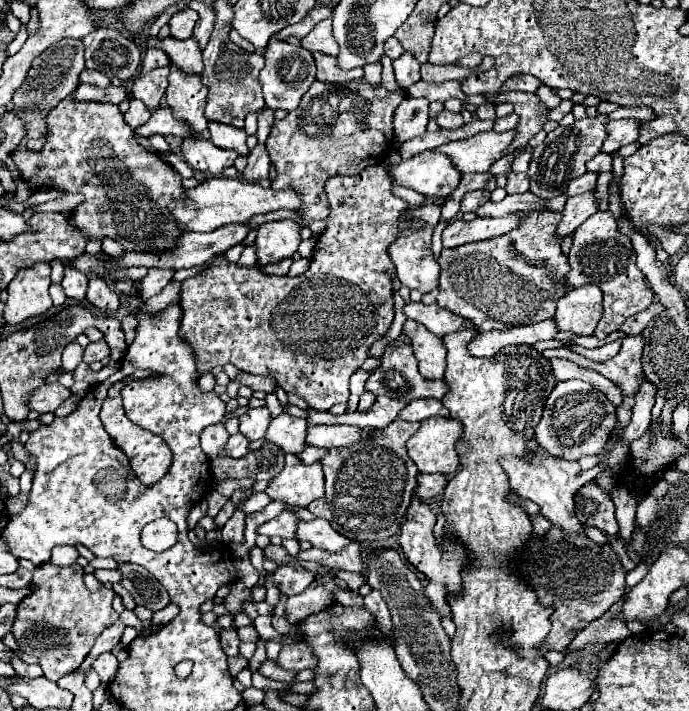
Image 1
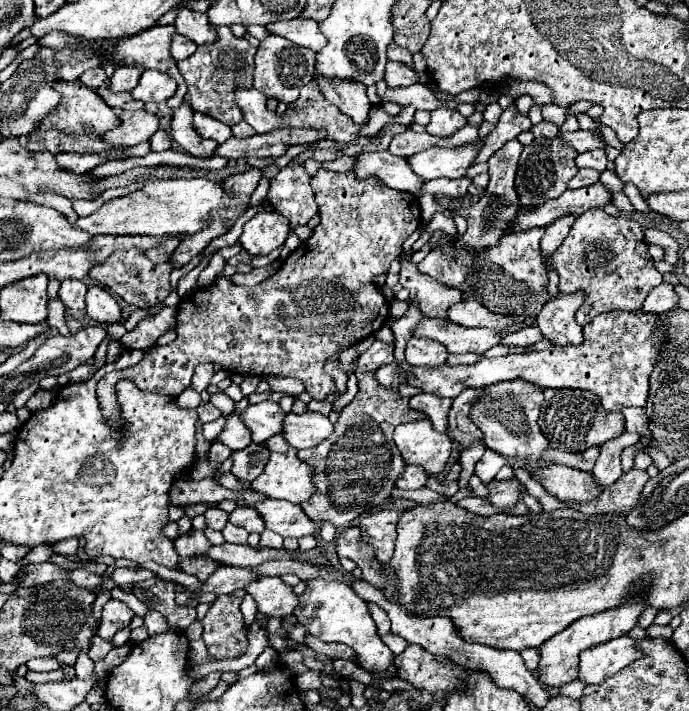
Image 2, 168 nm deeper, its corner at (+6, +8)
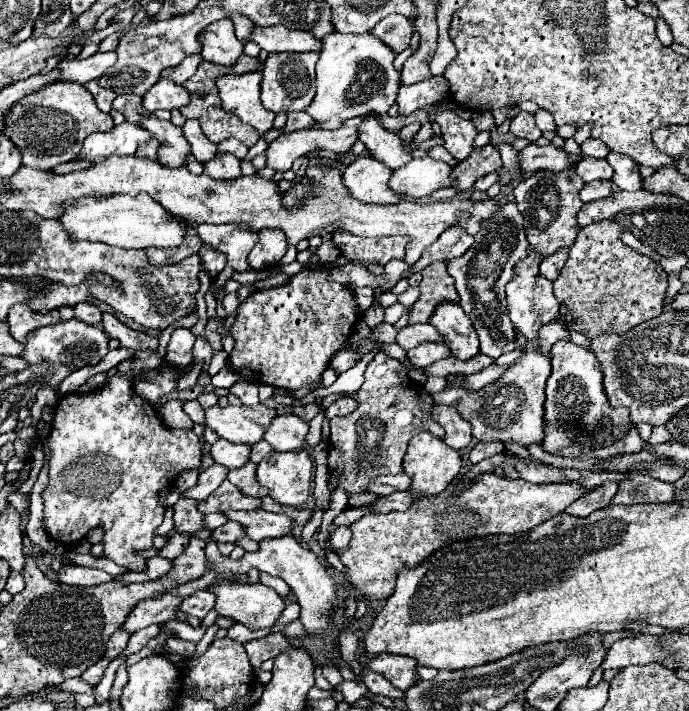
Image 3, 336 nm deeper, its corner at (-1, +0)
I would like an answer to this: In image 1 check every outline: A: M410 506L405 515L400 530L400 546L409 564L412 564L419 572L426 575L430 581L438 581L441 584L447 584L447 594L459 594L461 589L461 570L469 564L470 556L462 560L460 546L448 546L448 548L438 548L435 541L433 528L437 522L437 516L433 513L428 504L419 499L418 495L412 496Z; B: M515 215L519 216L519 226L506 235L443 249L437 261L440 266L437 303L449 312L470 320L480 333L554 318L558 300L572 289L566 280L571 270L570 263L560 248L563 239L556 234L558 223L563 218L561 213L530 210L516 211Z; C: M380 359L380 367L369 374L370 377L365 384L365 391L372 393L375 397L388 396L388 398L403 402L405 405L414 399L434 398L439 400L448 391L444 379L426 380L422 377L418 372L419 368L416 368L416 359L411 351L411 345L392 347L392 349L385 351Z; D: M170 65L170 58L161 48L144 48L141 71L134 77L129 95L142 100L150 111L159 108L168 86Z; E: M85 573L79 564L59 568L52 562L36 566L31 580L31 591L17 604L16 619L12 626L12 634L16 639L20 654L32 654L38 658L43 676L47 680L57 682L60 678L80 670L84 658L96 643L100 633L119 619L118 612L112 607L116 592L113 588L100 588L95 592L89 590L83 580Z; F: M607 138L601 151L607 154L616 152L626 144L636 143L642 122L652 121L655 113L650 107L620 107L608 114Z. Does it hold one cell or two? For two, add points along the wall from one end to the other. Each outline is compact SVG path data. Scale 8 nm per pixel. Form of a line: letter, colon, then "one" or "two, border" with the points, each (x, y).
A: one
B: one
C: one
D: two, border (168, 67), (158, 66), (148, 71), (140, 72)
E: one
F: two, border (611, 121), (613, 119), (632, 118), (637, 119), (640, 123)

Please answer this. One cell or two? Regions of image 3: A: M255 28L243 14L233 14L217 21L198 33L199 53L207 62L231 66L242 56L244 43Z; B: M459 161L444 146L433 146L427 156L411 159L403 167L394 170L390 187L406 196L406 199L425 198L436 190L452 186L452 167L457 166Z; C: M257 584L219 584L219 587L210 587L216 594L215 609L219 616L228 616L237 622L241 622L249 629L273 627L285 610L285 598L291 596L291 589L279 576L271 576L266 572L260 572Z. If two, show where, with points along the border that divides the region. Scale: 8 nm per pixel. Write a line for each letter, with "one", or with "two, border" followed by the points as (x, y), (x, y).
A: two, border (229, 17), (233, 24), (234, 34), (243, 43)
B: two, border (426, 156), (446, 162), (451, 167)
C: two, border (259, 583), (272, 587), (284, 598)

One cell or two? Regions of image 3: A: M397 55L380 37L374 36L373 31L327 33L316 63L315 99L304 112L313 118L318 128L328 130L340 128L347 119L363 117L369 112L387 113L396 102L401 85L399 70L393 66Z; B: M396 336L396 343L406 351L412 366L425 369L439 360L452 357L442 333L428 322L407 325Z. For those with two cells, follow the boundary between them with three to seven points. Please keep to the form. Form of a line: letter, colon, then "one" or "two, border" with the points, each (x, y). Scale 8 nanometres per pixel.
A: one
B: two, border (445, 343), (423, 342), (406, 351)

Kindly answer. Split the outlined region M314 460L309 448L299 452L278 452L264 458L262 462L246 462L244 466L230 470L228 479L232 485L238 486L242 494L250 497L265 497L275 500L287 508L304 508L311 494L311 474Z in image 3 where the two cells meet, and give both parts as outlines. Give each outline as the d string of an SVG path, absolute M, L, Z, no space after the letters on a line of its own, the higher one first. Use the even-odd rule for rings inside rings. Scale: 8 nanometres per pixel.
M309 448L299 452L273 451L257 465L257 481L275 503L304 508L311 494L313 464Z
M246 462L244 466L230 470L228 479L232 485L238 486L242 494L250 497L268 496L268 491L257 481L257 465L255 462Z

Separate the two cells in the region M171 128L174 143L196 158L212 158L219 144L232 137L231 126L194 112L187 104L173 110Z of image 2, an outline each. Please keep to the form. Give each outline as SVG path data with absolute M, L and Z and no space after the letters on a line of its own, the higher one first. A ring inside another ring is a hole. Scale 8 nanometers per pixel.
M181 104L173 110L171 119L171 137L183 151L196 158L212 158L219 144L215 140L205 139L192 128L194 111L191 106Z
M194 112L192 128L203 138L215 140L217 144L224 144L232 137L231 126L200 112Z

